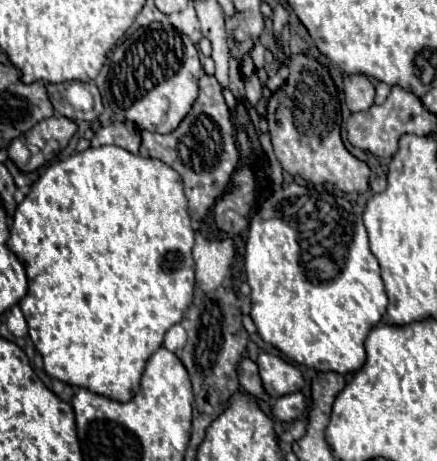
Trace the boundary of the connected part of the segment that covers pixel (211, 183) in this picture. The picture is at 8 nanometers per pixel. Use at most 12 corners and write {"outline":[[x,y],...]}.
{"outline":[[217,79],[173,133],[141,131],[139,155],[181,175],[203,221],[239,163]]}

